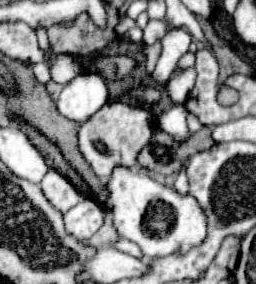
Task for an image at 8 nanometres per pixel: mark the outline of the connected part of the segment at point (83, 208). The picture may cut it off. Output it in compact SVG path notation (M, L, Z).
M84 198L80 204L64 214L64 224L72 236L84 242L104 224L104 210L92 198Z

